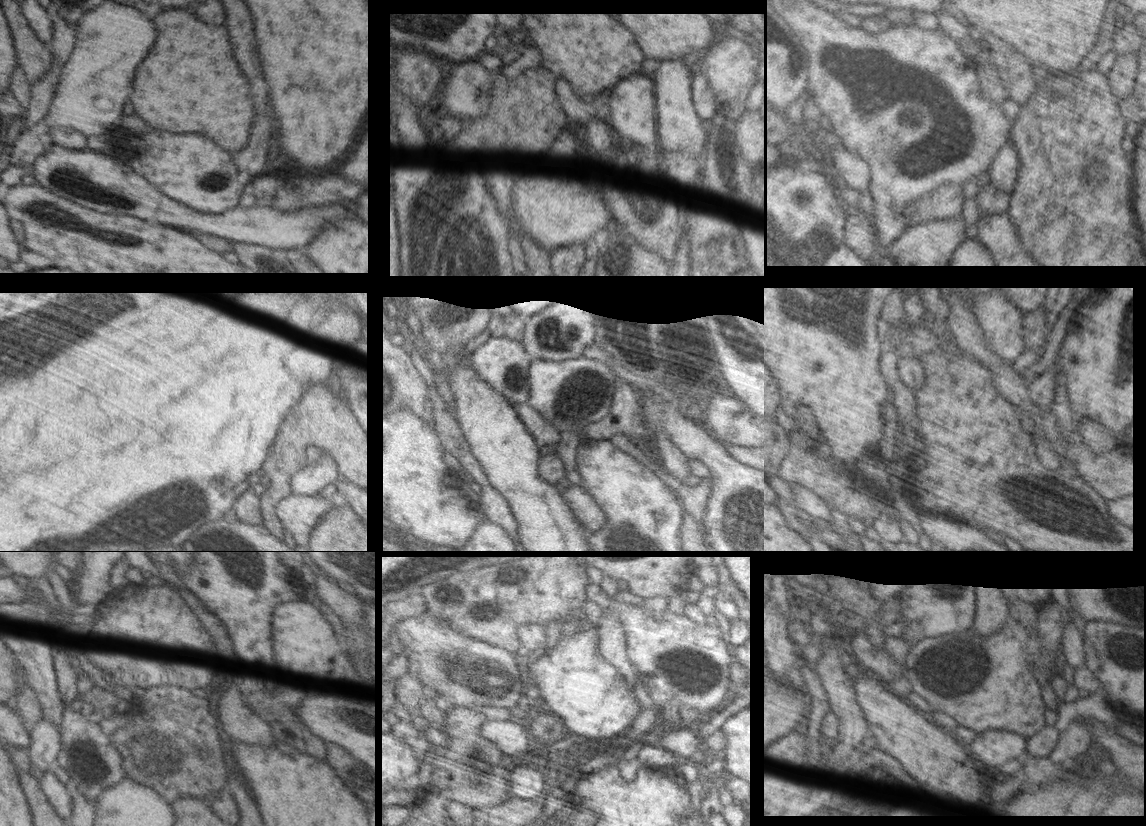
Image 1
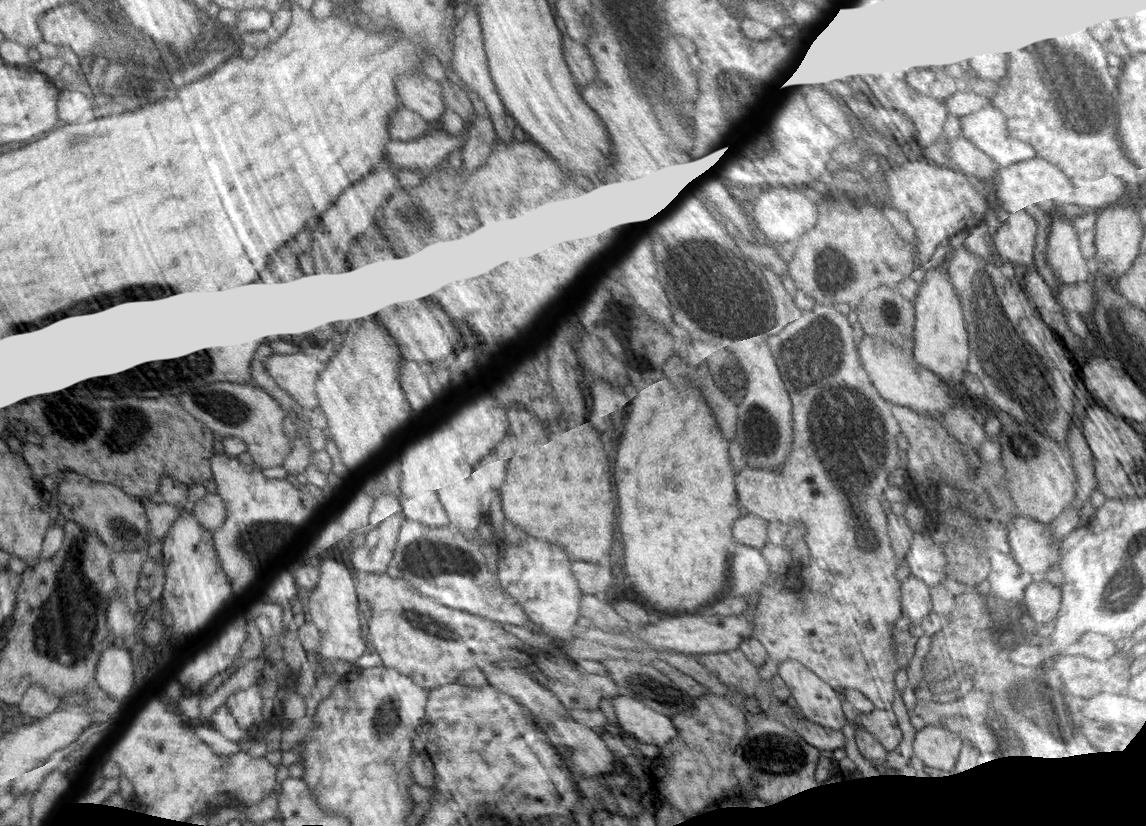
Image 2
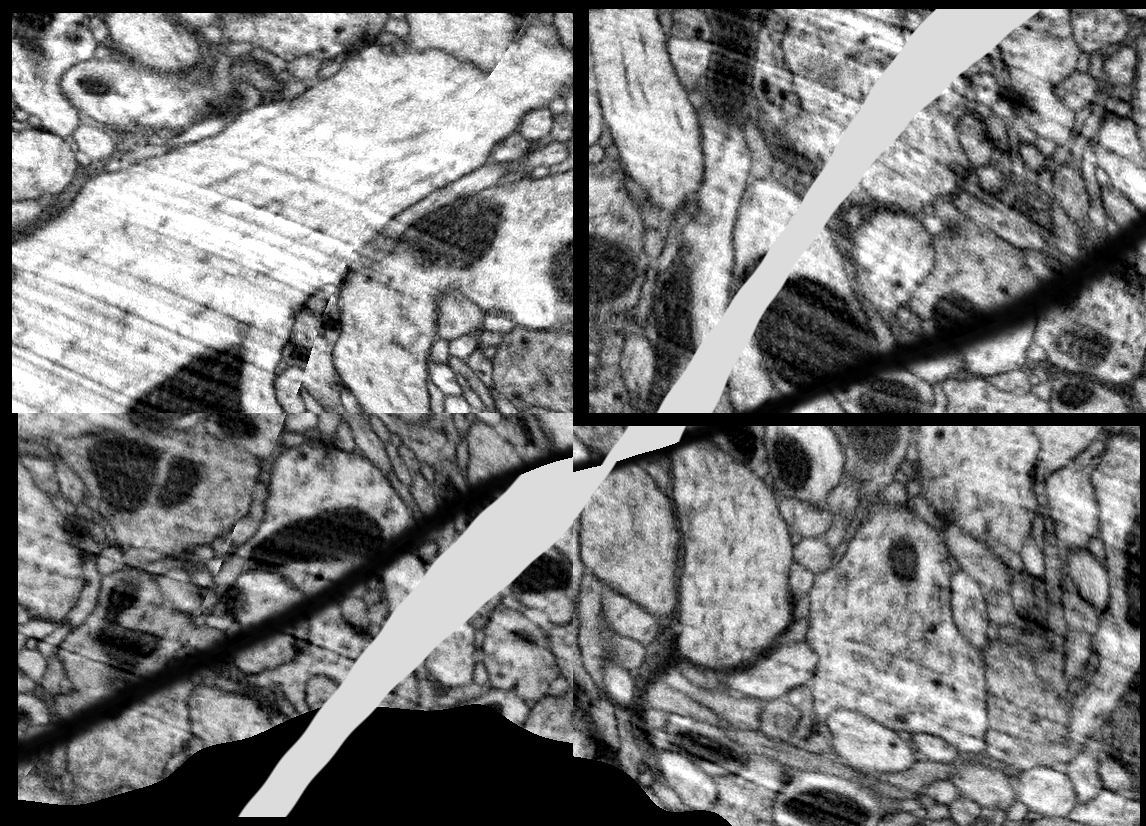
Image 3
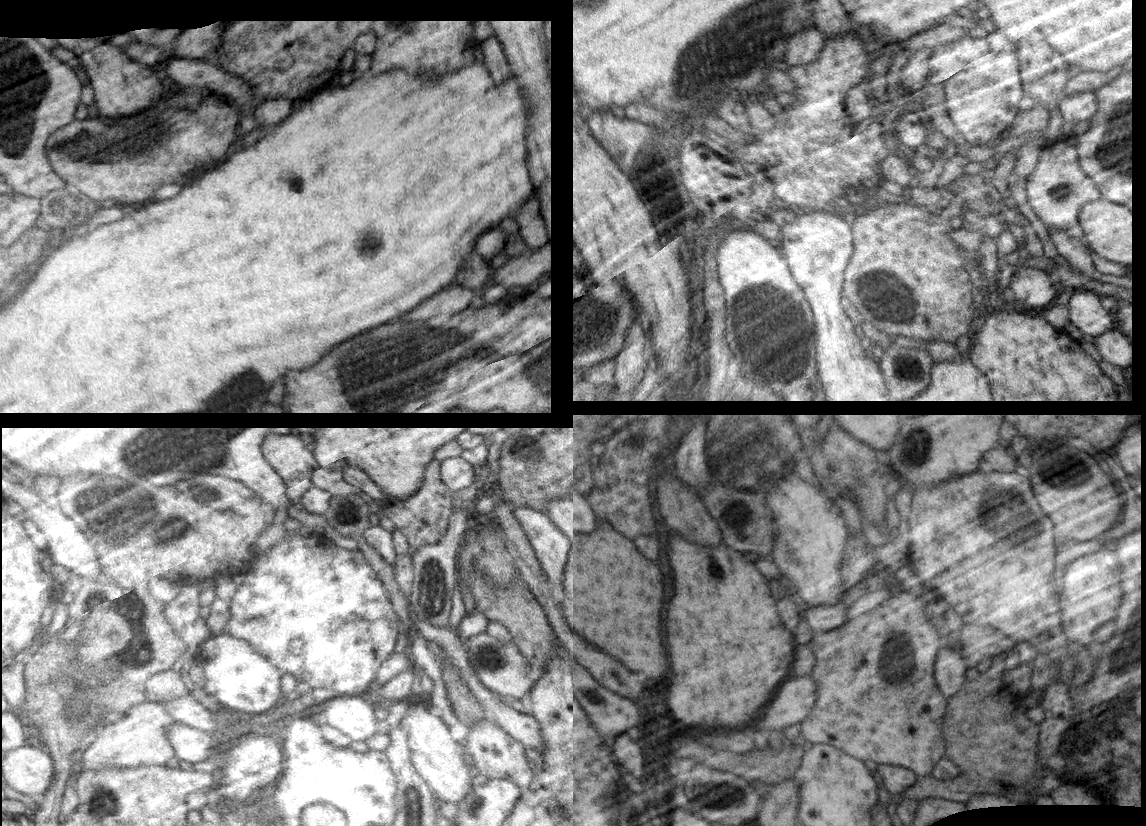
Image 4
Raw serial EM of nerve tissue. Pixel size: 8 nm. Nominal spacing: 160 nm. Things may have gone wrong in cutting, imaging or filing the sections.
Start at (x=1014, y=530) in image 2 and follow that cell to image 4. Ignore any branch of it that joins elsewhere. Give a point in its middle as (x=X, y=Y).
(x=1090, y=594)

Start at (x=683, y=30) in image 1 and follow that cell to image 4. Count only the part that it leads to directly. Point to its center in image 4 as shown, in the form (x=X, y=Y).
(x=1114, y=233)

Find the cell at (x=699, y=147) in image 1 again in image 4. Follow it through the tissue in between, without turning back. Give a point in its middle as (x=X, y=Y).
(x=1086, y=315)

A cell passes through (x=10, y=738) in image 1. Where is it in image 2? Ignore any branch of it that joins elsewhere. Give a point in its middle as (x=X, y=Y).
(x=415, y=382)

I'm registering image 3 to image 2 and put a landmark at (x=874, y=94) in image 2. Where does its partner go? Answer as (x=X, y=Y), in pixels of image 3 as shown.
(x=1013, y=109)

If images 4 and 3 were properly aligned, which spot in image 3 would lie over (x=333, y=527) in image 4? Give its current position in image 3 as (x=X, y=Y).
(x=345, y=433)

